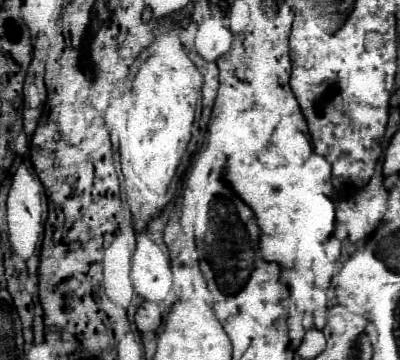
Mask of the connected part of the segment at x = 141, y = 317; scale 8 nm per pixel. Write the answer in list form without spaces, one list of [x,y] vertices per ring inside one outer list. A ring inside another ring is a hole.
[[[142,303],[136,311],[136,329],[140,333],[150,333],[154,329],[158,329],[160,325],[160,311],[156,307],[156,303]]]

